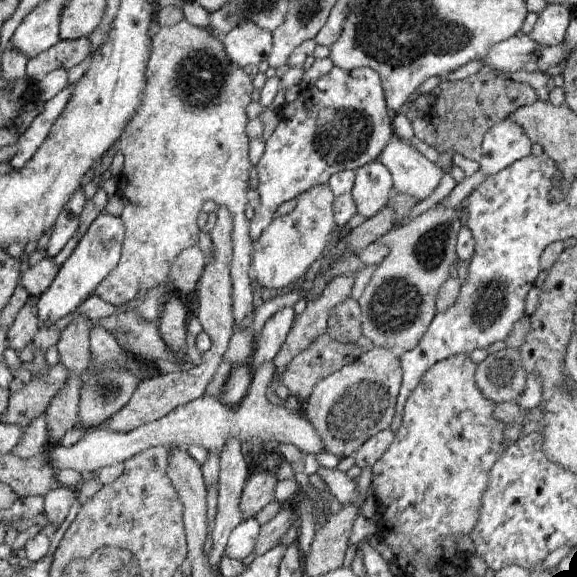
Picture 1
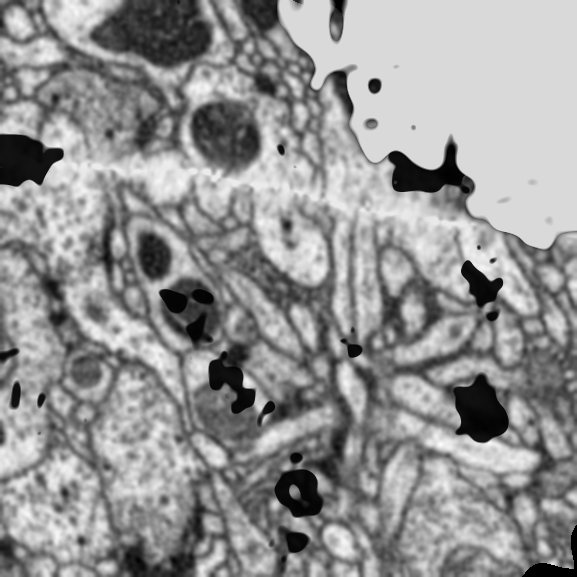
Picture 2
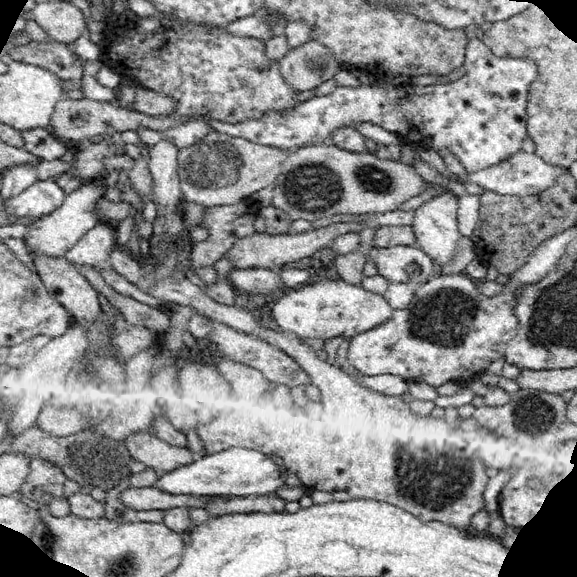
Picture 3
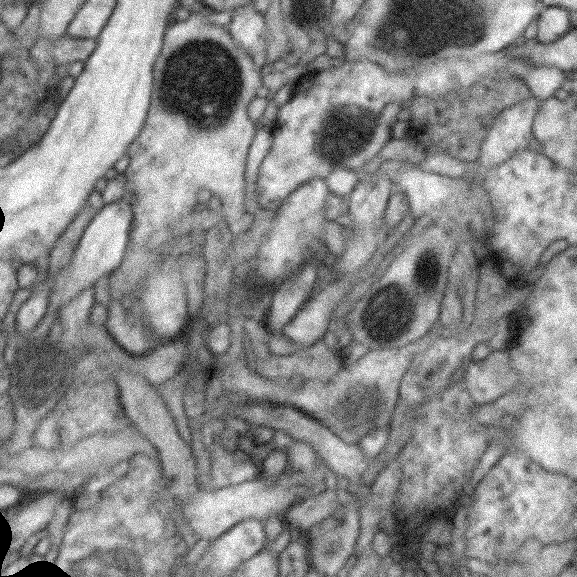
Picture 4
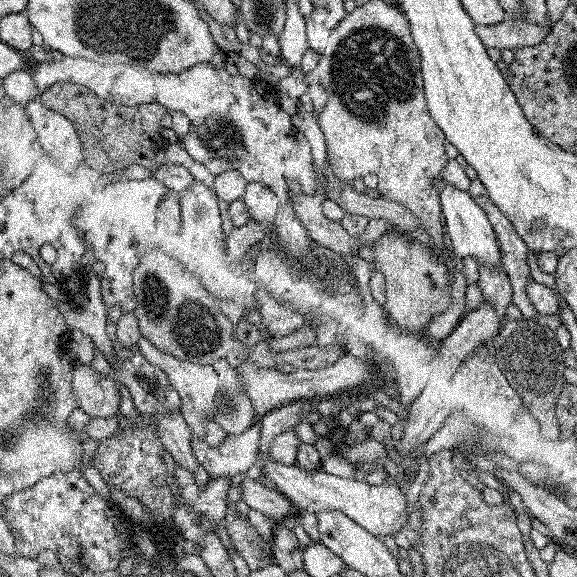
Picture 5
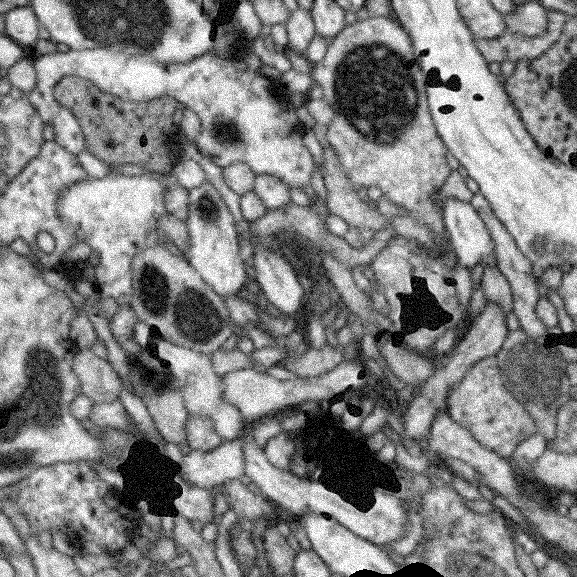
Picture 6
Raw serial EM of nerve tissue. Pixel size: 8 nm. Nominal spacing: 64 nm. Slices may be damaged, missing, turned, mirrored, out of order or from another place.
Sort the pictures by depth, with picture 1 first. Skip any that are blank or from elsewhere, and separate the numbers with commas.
1, 2, 3, 4, 5, 6

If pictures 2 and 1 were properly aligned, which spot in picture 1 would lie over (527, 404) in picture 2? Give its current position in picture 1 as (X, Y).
(56, 403)

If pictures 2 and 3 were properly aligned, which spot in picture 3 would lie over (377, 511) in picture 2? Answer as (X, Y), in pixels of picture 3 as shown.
(48, 246)

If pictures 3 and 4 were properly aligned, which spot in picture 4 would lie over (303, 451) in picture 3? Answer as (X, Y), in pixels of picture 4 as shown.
(150, 201)

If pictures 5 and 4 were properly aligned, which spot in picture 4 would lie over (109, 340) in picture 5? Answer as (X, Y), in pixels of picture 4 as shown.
(470, 326)

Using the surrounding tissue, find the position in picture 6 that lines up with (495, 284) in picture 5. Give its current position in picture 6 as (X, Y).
(498, 298)

